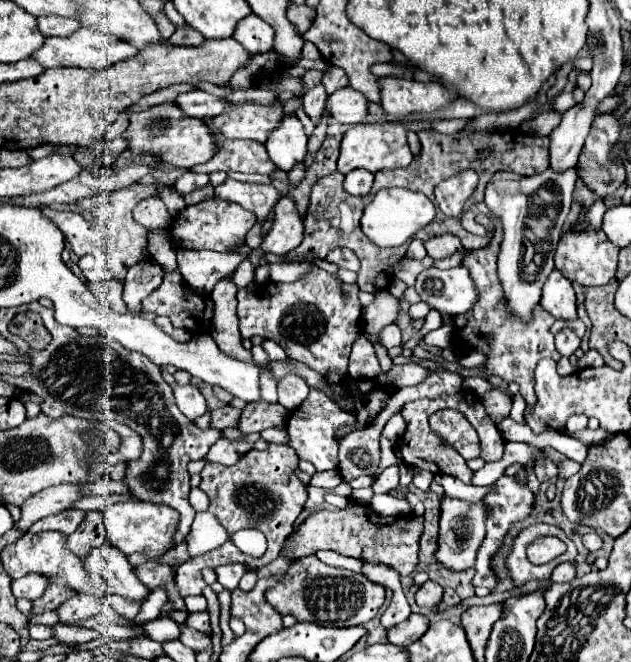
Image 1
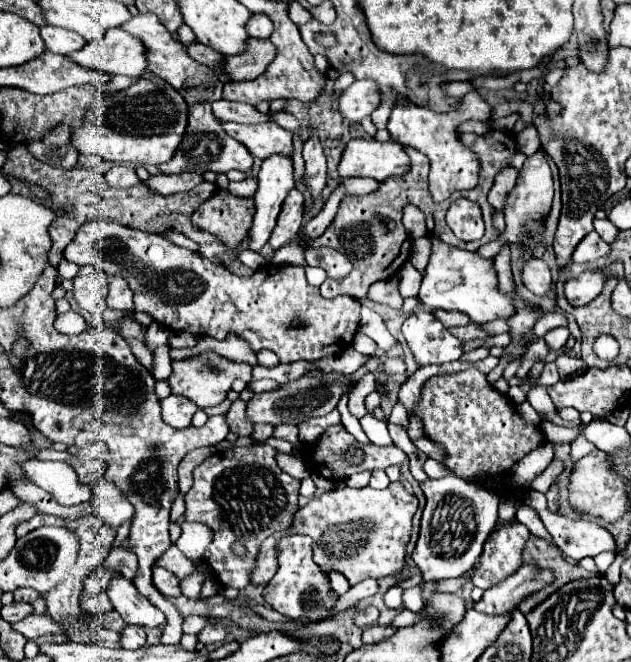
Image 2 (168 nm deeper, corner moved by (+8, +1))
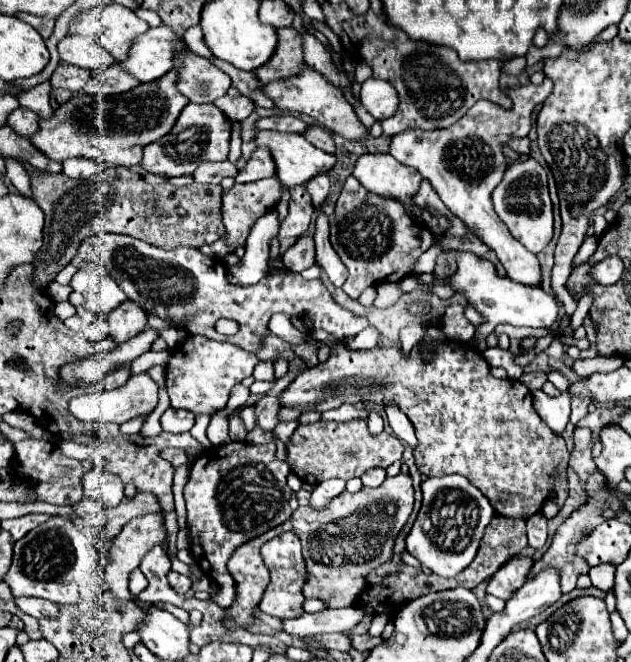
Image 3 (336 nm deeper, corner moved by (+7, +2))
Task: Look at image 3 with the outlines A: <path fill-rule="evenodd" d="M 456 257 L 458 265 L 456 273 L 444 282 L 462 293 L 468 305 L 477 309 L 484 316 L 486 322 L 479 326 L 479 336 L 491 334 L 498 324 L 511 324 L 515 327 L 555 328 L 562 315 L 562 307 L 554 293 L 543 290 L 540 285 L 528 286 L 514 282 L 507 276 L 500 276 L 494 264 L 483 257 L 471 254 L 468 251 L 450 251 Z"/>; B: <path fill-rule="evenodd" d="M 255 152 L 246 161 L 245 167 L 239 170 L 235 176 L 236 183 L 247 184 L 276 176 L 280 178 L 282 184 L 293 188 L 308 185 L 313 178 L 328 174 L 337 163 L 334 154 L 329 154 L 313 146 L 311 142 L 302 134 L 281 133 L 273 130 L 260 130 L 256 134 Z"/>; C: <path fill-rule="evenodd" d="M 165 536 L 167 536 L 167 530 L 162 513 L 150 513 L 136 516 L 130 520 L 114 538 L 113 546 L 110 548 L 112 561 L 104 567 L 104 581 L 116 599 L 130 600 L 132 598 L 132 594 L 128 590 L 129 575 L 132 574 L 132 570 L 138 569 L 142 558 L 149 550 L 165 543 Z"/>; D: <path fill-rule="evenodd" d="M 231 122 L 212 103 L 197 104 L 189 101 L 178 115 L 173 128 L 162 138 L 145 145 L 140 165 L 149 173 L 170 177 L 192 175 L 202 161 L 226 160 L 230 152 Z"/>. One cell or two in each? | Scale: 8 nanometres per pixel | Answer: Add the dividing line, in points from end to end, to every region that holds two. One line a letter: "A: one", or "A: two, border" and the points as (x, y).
A: one
B: two, border (257, 147), (265, 145), (271, 152), (276, 174)
C: one
D: one

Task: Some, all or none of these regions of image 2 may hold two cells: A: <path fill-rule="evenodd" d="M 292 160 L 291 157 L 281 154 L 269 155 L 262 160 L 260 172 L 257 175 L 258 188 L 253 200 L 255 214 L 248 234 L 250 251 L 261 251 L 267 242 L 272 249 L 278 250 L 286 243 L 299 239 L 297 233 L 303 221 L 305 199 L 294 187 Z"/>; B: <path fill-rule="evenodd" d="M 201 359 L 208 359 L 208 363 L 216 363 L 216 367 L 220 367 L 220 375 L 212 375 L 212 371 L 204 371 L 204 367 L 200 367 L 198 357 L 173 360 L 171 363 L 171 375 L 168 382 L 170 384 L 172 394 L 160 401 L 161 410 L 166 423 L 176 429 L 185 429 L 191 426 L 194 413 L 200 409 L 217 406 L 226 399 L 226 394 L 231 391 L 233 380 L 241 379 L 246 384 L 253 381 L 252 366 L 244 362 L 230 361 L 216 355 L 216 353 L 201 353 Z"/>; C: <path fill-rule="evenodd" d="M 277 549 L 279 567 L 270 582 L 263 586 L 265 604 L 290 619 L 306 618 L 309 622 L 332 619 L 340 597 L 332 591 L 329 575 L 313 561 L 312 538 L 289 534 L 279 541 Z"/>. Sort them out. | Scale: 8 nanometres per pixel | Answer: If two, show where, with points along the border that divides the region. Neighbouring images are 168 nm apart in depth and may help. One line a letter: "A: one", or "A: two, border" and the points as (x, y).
A: two, border (294, 189), (283, 199), (268, 241)
B: two, border (172, 394), (181, 394), (189, 398), (198, 407)
C: one

